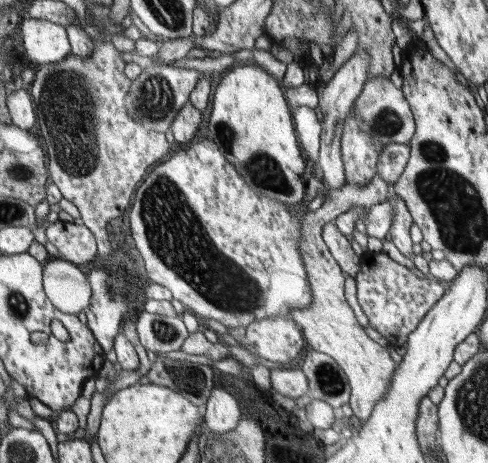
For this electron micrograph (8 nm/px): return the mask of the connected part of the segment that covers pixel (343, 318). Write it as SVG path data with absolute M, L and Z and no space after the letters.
M376 175L366 186L345 183L340 189L328 190L328 192L329 196L320 208L315 211L305 209L302 211L301 254L309 273L310 287L313 289L313 303L305 309L293 309L290 317L302 326L302 332L311 350L330 355L345 371L351 389L349 404L353 409L353 422L362 422L367 421L376 402L384 398L396 370L396 361L390 357L390 353L382 345L372 341L362 329L362 325L356 321L356 315L344 297L346 277L336 265L332 251L328 251L328 247L324 245L322 230L327 221L335 220L354 206L369 209L394 196L395 190L393 184Z

